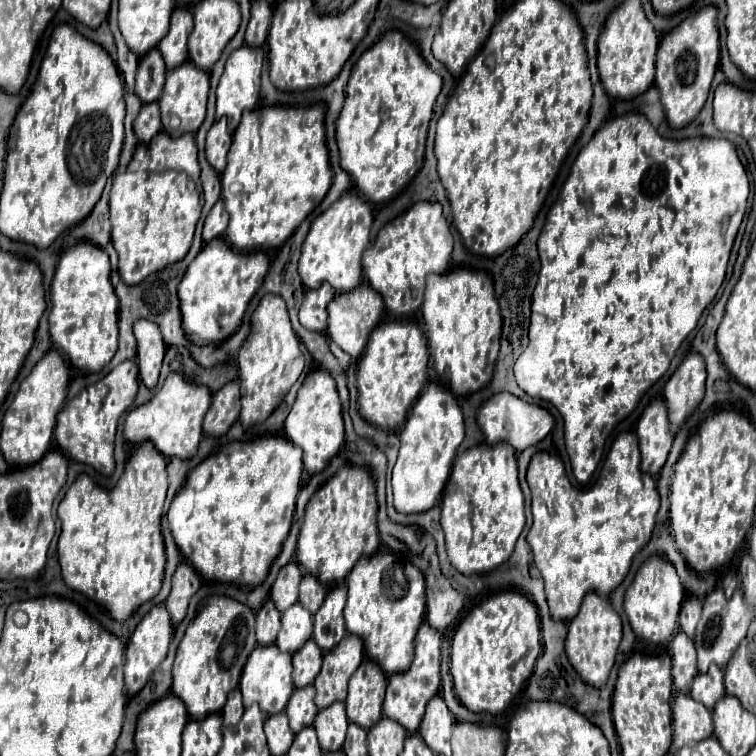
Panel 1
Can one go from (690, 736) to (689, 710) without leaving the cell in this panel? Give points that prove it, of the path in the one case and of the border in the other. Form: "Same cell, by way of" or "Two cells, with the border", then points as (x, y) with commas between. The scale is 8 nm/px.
Same cell, by way of (692, 723)

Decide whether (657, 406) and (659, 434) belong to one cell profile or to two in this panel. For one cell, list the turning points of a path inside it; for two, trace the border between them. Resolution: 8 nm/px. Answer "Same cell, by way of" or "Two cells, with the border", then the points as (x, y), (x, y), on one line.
Same cell, by way of (661, 424)

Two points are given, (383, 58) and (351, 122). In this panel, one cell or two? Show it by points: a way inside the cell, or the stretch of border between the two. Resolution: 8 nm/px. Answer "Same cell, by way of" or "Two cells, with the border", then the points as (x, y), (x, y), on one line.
Same cell, by way of (379, 85), (367, 95), (352, 105)

